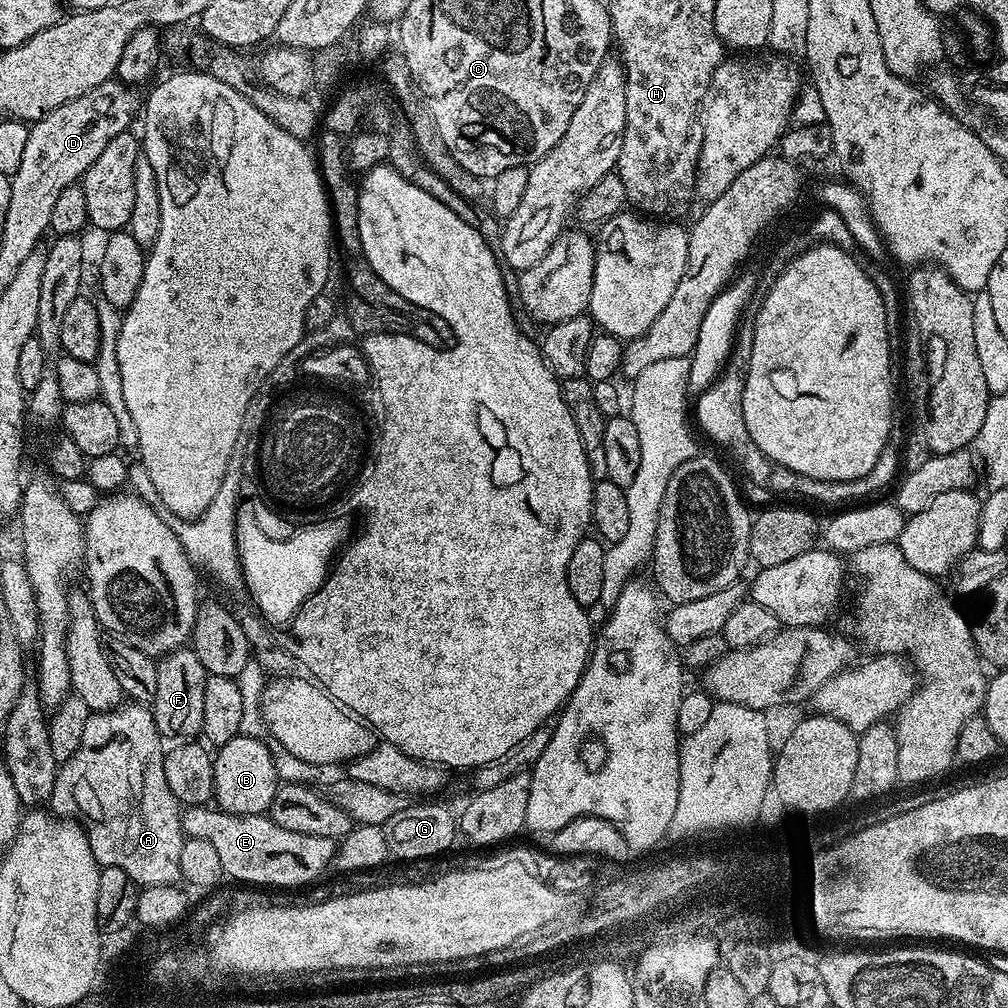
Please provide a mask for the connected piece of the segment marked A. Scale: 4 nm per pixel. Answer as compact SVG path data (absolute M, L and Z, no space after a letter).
M135 702L121 703L118 708L111 708L108 712L93 712L89 715L86 726L82 730L82 742L78 742L78 750L74 750L71 758L63 761L59 765L56 774L56 789L52 791L52 798L50 801L51 807L56 807L55 811L60 814L68 814L72 807L75 806L85 820L82 820L82 827L86 838L90 842L90 850L94 854L96 863L101 868L117 868L118 870L126 870L126 874L130 874L130 878L137 886L149 888L150 886L166 886L167 884L176 884L180 880L180 867L178 866L178 858L182 852L182 846L186 839L184 831L182 830L182 822L180 817L182 815L182 805L180 801L174 798L174 794L170 790L170 786L166 786L166 770L164 769L164 753L166 751L165 745L162 743L160 731L156 729L156 723L152 717L151 707Z

